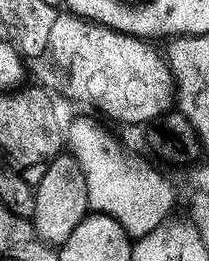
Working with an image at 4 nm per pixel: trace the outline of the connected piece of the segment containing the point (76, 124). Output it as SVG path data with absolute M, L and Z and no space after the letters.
M73 119L71 127L68 125L65 130L65 146L75 157L77 164L81 164L81 172L85 176L88 207L96 214L104 214L117 220L117 224L125 228L125 232L132 240L145 237L172 217L171 209L175 206L174 188L145 159L130 154L105 127L98 126L93 119Z

